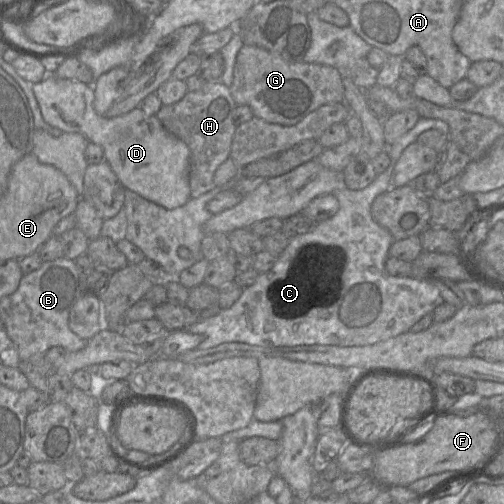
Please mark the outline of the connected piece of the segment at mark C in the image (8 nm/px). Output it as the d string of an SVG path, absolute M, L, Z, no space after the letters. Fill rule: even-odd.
M420 117L416 125L387 146L390 165L364 189L351 190L345 185L336 188L332 194L339 202L337 213L316 224L309 232L289 238L272 268L260 273L256 281L243 288L242 294L230 307L208 318L200 318L187 327L194 334L204 336L197 346L206 350L226 342L243 342L263 347L285 347L300 345L366 346L396 337L410 331L411 327L425 315L444 303L439 290L426 280L413 277L396 277L385 268L388 250L394 239L372 218L370 207L376 196L392 187L392 173L401 152L418 136L429 129L448 135L449 126L440 119Z

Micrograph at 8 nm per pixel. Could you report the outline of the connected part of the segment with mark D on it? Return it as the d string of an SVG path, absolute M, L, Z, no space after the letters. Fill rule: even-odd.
M47 74L41 82L33 85L32 90L45 122L65 133L79 133L89 142L100 145L105 153L105 161L125 189L129 189L166 209L180 207L191 199L189 185L191 151L186 143L163 127L156 115L147 116L142 109L137 107L127 114L114 118L100 116L93 108L92 85L78 80L58 78L54 74Z

